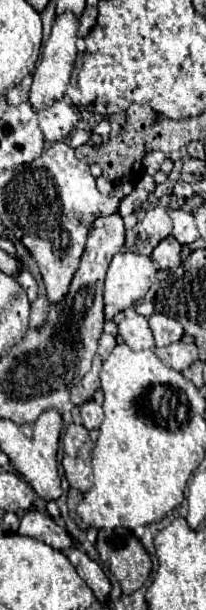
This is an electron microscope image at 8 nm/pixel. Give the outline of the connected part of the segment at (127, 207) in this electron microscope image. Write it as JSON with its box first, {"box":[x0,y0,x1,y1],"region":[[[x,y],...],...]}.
{"box":[117,189,147,217],"region":[[[133,189],[129,195],[125,195],[125,199],[121,199],[121,203],[117,205],[117,213],[119,213],[121,217],[133,213],[137,207],[143,205],[145,199],[147,199],[147,191],[135,191],[135,189]]]}

